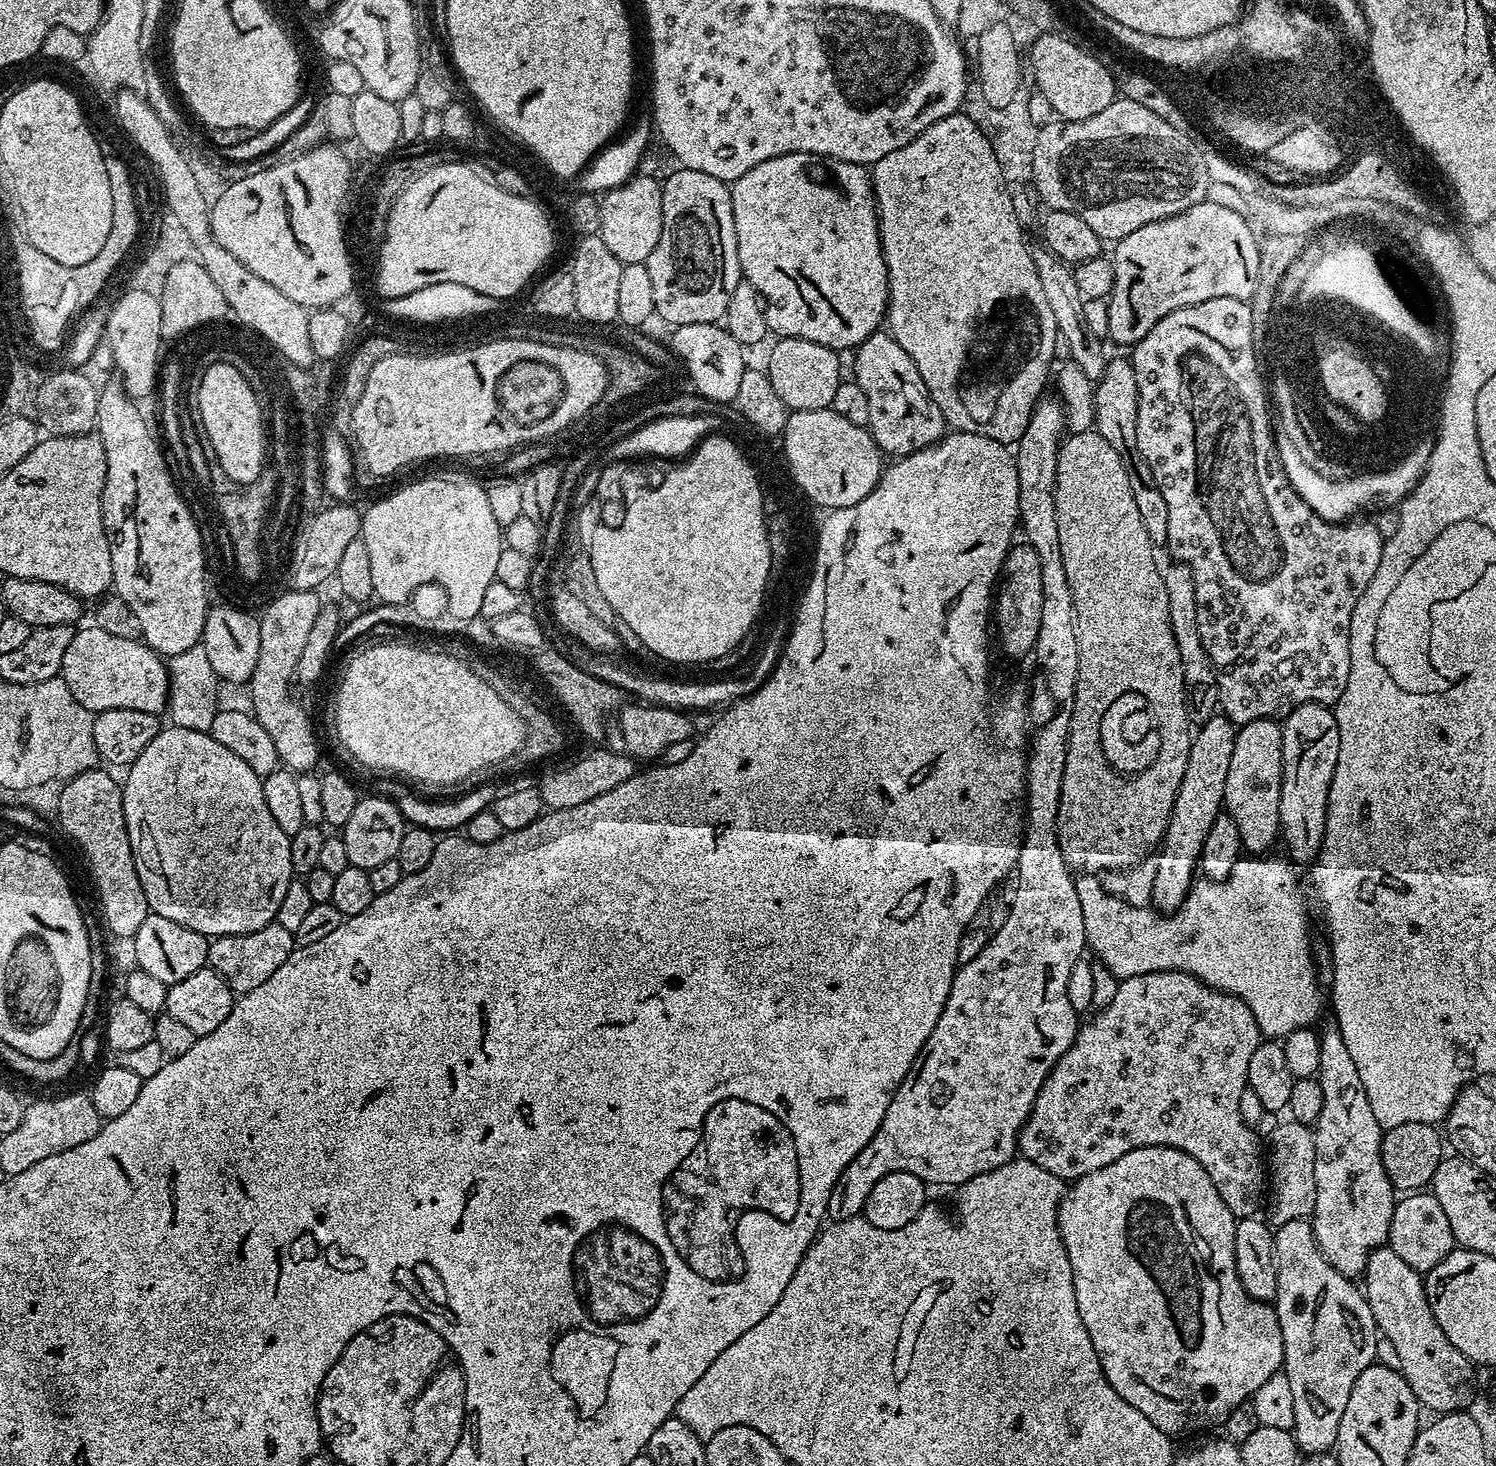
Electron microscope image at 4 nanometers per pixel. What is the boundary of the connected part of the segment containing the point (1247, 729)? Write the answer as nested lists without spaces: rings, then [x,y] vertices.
[[[1275,719],[1251,720],[1237,727],[1234,754],[1230,754],[1230,774],[1226,774],[1224,808],[1238,822],[1243,851],[1264,854],[1275,840],[1281,839],[1280,795],[1282,794],[1282,734]]]

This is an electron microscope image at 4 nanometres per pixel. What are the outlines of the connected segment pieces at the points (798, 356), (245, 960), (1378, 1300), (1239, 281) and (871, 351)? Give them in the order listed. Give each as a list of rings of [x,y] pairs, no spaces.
[[[785,336],[775,341],[768,356],[766,371],[774,386],[774,394],[782,398],[785,408],[798,412],[831,408],[834,394],[842,379],[837,349],[827,348],[818,342]]]
[[[273,922],[262,926],[262,930],[215,937],[208,945],[207,967],[213,968],[234,994],[243,994],[262,986],[262,982],[266,982],[266,978],[270,978],[270,974],[274,974],[286,958],[290,958],[295,947],[294,933],[286,930],[286,926]]]
[[[1390,1246],[1376,1248],[1368,1256],[1367,1266],[1364,1271],[1364,1293],[1374,1314],[1379,1331],[1390,1340],[1396,1358],[1397,1365],[1409,1386],[1414,1390],[1421,1407],[1427,1411],[1432,1410],[1434,1414],[1445,1412],[1467,1411],[1472,1401],[1477,1397],[1475,1365],[1468,1360],[1450,1340],[1434,1318],[1430,1309],[1429,1299],[1426,1298],[1425,1286],[1421,1273],[1416,1272],[1412,1266],[1406,1265],[1402,1258],[1398,1257]]]
[[[1207,202],[1196,204],[1182,214],[1142,226],[1138,230],[1134,230],[1134,234],[1126,234],[1124,240],[1115,241],[1114,248],[1116,248],[1116,256],[1114,255],[1114,259],[1112,260],[1113,286],[1112,295],[1108,300],[1108,313],[1110,314],[1108,336],[1116,344],[1135,346],[1142,338],[1146,338],[1146,334],[1150,334],[1150,330],[1156,323],[1162,318],[1166,318],[1166,314],[1170,314],[1179,308],[1194,306],[1202,302],[1210,302],[1210,298],[1238,298],[1239,300],[1251,301],[1257,295],[1260,288],[1258,242],[1255,241],[1254,234],[1250,232],[1250,226],[1247,225],[1243,218],[1234,210],[1228,210],[1223,206]]]
[[[877,330],[873,336],[866,338],[854,350],[856,356],[856,373],[854,379],[866,393],[870,406],[868,431],[876,439],[881,453],[892,455],[892,458],[908,456],[911,452],[921,452],[923,448],[944,439],[946,425],[942,410],[930,398],[914,358],[898,346],[898,342],[887,331]]]

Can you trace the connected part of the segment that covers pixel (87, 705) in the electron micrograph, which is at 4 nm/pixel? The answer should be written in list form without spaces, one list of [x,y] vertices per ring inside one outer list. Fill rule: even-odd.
[[[95,626],[81,627],[62,658],[63,687],[90,713],[146,710],[163,713],[169,700],[169,665],[139,639],[118,638]]]

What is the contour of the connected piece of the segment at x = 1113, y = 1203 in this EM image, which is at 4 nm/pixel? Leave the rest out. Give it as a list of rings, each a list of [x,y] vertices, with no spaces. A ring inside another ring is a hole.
[[[1177,1148],[1130,1150],[1130,1154],[1122,1154],[1118,1162],[1110,1162],[1110,1166],[1102,1166],[1102,1170],[1094,1170],[1071,1181],[1060,1200],[1058,1226],[1074,1274],[1074,1298],[1078,1298],[1078,1314],[1082,1314],[1082,1326],[1086,1326],[1086,1334],[1090,1334],[1090,1342],[1094,1342],[1104,1376],[1110,1386],[1114,1386],[1116,1393],[1130,1402],[1130,1406],[1134,1406],[1134,1410],[1142,1410],[1142,1414],[1146,1414],[1146,1418],[1150,1418],[1158,1430],[1173,1438],[1184,1436],[1187,1432],[1200,1432],[1215,1424],[1223,1425],[1231,1412],[1241,1407],[1268,1378],[1284,1366],[1284,1342],[1276,1309],[1267,1300],[1256,1300],[1249,1296],[1236,1269],[1234,1238],[1237,1223],[1237,1217],[1232,1215],[1226,1202],[1222,1202],[1222,1194],[1218,1194],[1210,1174],[1193,1156]]]

